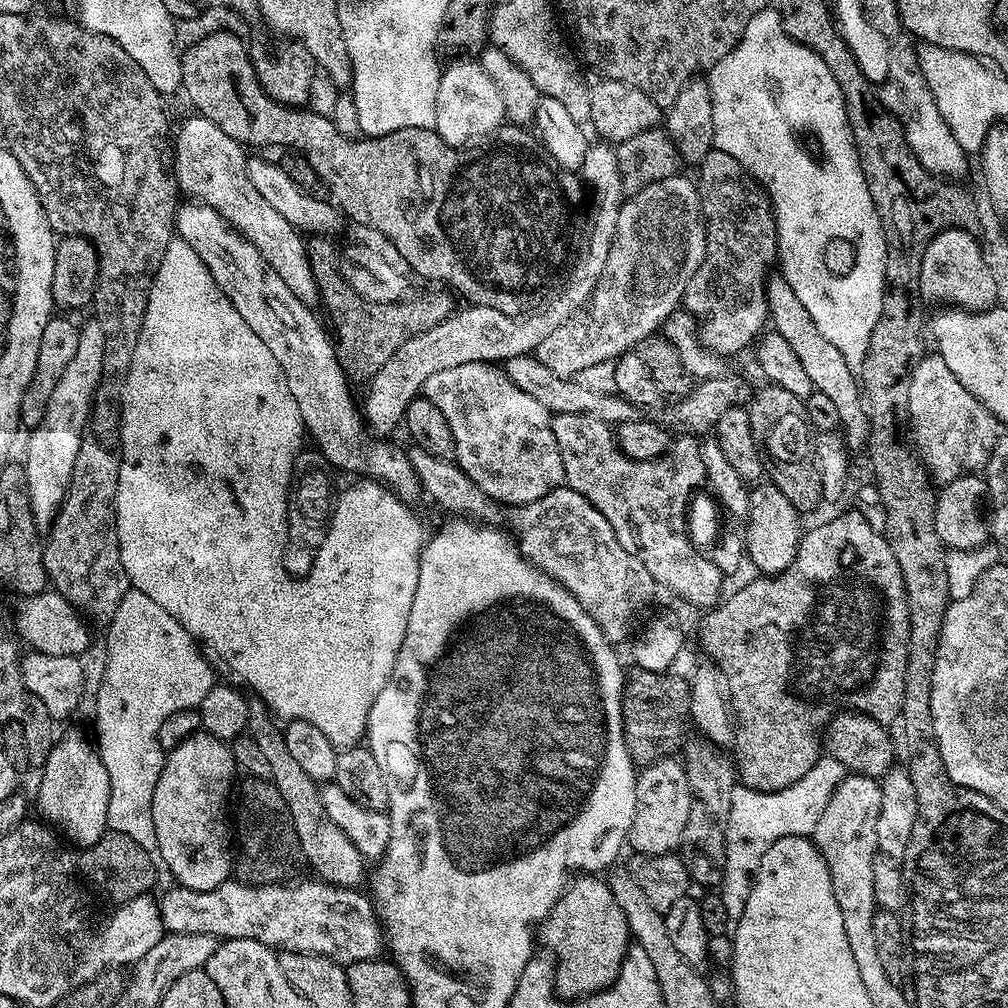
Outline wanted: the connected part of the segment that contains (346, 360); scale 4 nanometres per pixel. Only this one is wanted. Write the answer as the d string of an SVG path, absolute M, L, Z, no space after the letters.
M313 235L307 241L308 261L316 279L318 300L321 305L324 303L324 308L328 311L327 323L334 337L336 358L344 375L352 382L368 382L372 376L378 374L378 370L382 370L382 366L386 366L386 362L393 356L394 350L402 346L402 342L447 320L454 311L453 297L444 291L445 293L428 292L417 300L405 298L399 304L370 302L354 294L346 278L342 278L338 267L338 248L335 248L332 242L329 237L318 235Z

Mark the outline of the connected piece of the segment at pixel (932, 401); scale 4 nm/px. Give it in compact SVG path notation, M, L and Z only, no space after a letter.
M938 354L925 355L914 370L910 382L909 418L916 424L920 444L925 447L926 463L933 469L935 480L943 477L951 482L959 476L987 469L990 454L1002 435L1000 421L976 400Z

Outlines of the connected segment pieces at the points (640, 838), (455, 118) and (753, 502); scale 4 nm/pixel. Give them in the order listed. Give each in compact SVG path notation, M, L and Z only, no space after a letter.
M659 759L639 769L636 777L636 809L627 839L630 848L634 850L633 853L642 856L667 856L680 848L682 830L686 828L686 818L690 814L693 798L688 781L687 767L681 761L679 764L678 761L672 759Z
M460 58L443 69L438 82L438 102L436 103L436 127L434 129L452 148L463 149L471 140L488 136L506 117L498 86L490 82L486 70L475 59Z
M760 482L749 494L749 512L746 517L748 532L746 531L746 556L758 571L764 572L765 577L779 576L794 562L796 551L800 545L802 527L800 528L801 513L796 511L792 500L782 494L775 484Z

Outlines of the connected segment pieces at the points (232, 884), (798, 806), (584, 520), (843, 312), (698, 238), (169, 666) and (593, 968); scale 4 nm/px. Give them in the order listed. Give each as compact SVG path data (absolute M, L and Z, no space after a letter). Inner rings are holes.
M230 878L214 890L192 891L189 888L172 886L158 903L165 929L169 933L210 934L217 940L250 938L274 949L289 952L310 953L328 957L345 966L355 961L373 960L383 949L383 929L376 915L373 901L359 889L334 887L316 878L304 882L281 882L279 884L251 885L245 881Z
M821 754L794 782L794 786L786 786L786 790L777 792L759 792L753 788L738 786L734 794L730 794L730 822L726 822L726 866L724 882L719 885L718 894L726 905L729 921L742 918L742 910L746 910L746 902L750 898L750 890L754 886L754 878L758 866L762 866L762 854L778 842L778 838L787 836L811 837L818 826L818 818L822 818L822 810L826 810L826 802L834 794L836 787L843 782L846 769L833 756Z
M415 446L407 449L410 466L414 466L414 474L418 474L418 480L425 497L429 496L436 504L441 504L448 511L448 514L455 514L460 518L467 518L473 522L483 522L489 526L499 525L500 519L504 516L507 531L514 537L516 544L520 548L523 556L539 569L546 573L557 584L567 590L569 594L582 606L603 632L603 636L613 644L619 644L629 635L635 633L637 626L641 623L641 616L648 604L653 600L655 592L658 592L658 585L641 560L614 534L610 522L602 518L602 514L582 494L578 494L573 488L561 486L550 490L542 498L534 502L517 504L509 507L506 511L505 505L490 497L472 481L468 475L462 471L459 464L448 458L437 458L431 456L426 450Z
M775 7L764 8L758 14L754 14L754 18L750 18L738 46L734 46L734 50L730 50L730 54L726 54L726 58L722 58L722 62L718 62L713 68L709 68L706 73L712 109L714 110L714 138L712 143L718 150L730 154L730 158L742 162L744 169L764 187L768 197L772 199L772 213L776 219L779 271L797 294L798 301L806 306L806 311L814 320L815 325L818 326L819 333L831 345L835 345L835 348L839 349L839 353L843 355L843 360L846 361L850 370L859 374L864 369L866 362L866 350L870 346L870 334L874 330L874 326L878 326L878 318L882 314L884 279L886 278L886 242L888 240L884 237L884 227L880 221L878 210L874 206L874 198L868 189L864 172L860 169L860 159L856 153L856 143L852 141L852 131L848 125L848 115L842 98L842 90L838 86L838 82L834 80L834 74L830 74L830 66L826 66L826 62L822 62L822 58L816 53L815 47L809 46L807 48L806 45L799 44L800 42L799 39L788 35L784 17ZM803 128L808 132L816 132L817 138L824 140L824 164L819 164L800 145L796 132L802 131Z
M677 174L651 180L641 192L631 193L620 208L614 242L606 258L606 270L602 270L602 278L598 278L594 294L583 311L558 326L558 330L554 330L554 334L547 336L542 346L536 348L534 354L538 362L554 370L554 374L574 378L586 370L586 366L615 361L626 349L653 335L666 317L681 307L686 286L704 260L707 245L700 189L695 179L687 180L684 174Z
M129 587L107 628L108 653L96 688L94 737L110 780L107 827L152 850L156 847L152 817L154 786L158 786L158 774L162 774L166 755L158 742L158 726L174 710L199 709L202 698L210 694L218 677L200 653L201 645L142 590Z
M580 874L569 883L558 902L548 911L546 919L540 921L538 936L539 939L540 936L544 939L545 946L549 948L547 951L554 961L556 995L561 1000L579 1000L604 988L611 988L630 947L626 914L622 914L622 906L614 898L607 879L596 874Z

